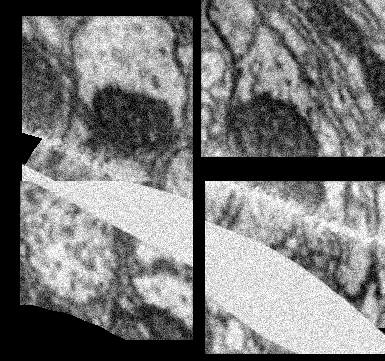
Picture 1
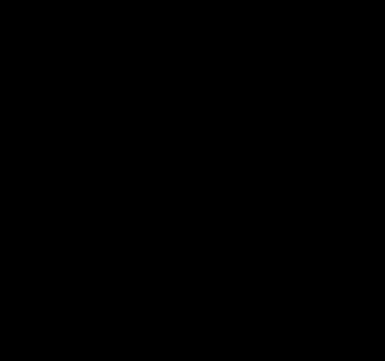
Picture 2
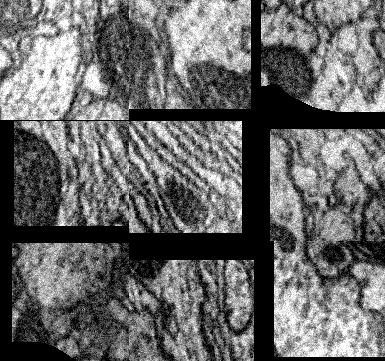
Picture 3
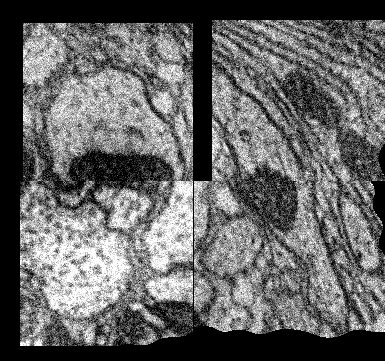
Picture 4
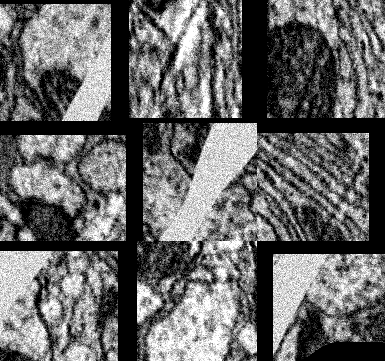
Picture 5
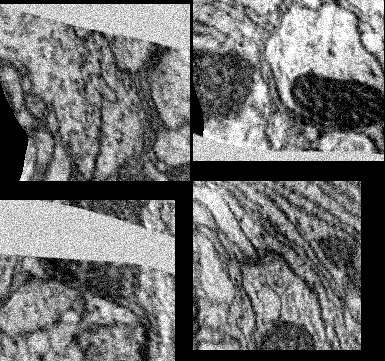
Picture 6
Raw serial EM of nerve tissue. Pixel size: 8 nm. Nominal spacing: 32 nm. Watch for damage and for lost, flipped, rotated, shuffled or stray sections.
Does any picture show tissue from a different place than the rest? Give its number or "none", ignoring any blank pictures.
none

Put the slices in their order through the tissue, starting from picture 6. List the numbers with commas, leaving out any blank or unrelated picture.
6, 3, 5, 4, 1

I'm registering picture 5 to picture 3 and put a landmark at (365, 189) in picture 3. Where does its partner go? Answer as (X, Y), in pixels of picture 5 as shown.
(101, 320)

